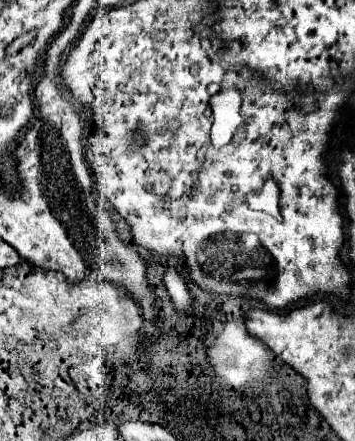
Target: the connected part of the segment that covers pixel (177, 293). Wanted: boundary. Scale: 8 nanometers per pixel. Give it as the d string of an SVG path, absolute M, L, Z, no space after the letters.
M167 267L165 275L163 275L163 285L167 287L167 293L171 295L171 301L175 303L175 309L179 313L193 313L195 307L195 297L191 295L185 277L179 273L177 267Z

